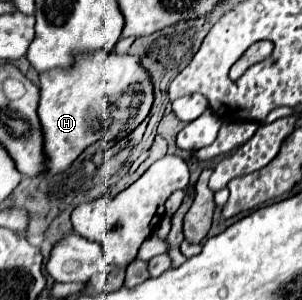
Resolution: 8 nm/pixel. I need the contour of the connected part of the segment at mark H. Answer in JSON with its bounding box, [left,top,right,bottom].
[39,51,153,175]

